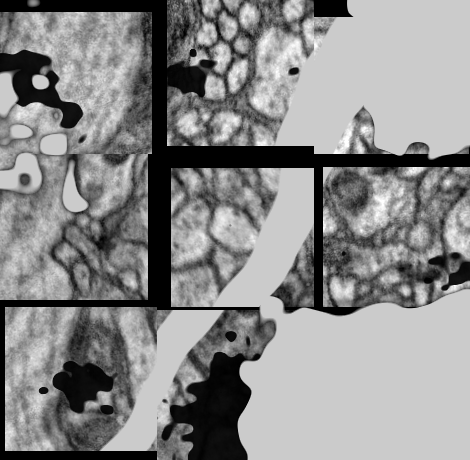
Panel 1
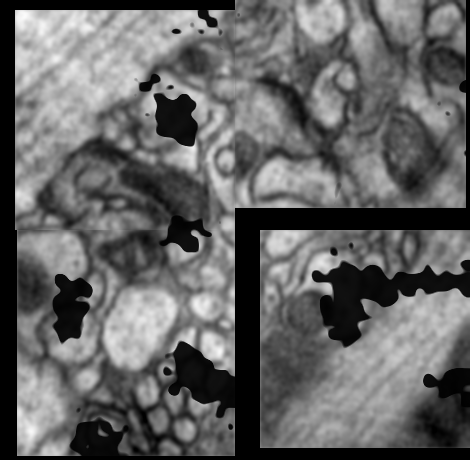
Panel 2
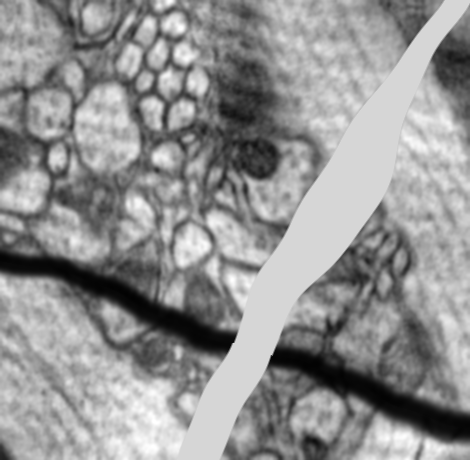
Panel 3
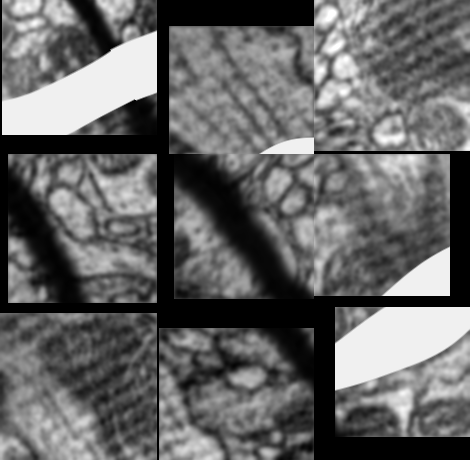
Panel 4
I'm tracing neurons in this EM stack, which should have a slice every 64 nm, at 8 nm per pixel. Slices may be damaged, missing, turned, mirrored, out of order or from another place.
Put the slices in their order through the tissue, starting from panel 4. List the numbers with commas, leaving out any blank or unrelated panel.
4, 2, 3, 1

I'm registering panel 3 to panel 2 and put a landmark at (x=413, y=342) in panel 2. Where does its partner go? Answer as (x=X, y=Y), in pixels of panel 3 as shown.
(x=426, y=155)

